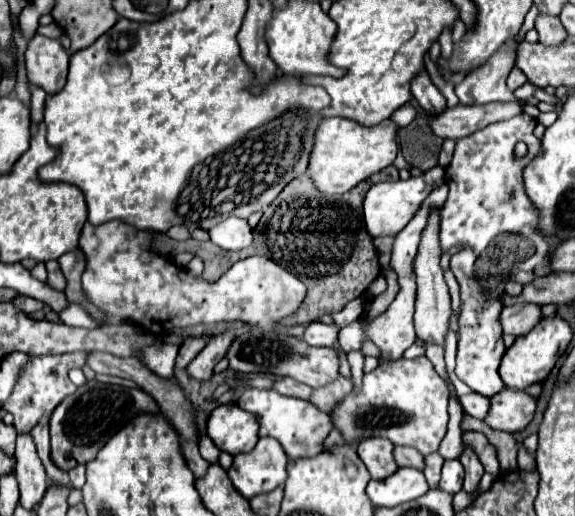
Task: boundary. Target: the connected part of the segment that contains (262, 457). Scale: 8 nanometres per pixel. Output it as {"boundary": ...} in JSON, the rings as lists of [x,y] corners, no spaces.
{"boundary":[[[260,438],[256,448],[246,454],[236,454],[228,470],[234,488],[244,496],[266,494],[286,482],[288,456],[278,440]]]}

